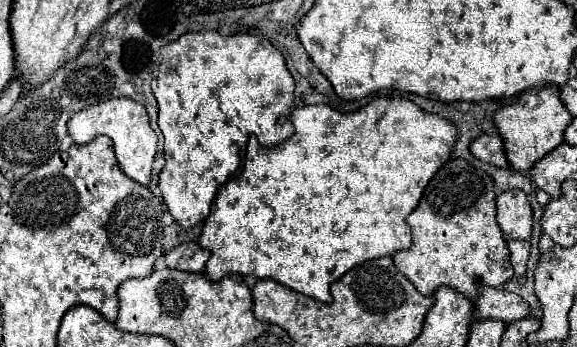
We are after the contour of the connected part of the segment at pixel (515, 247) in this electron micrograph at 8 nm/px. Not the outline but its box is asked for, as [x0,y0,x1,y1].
[506,239,530,283]

